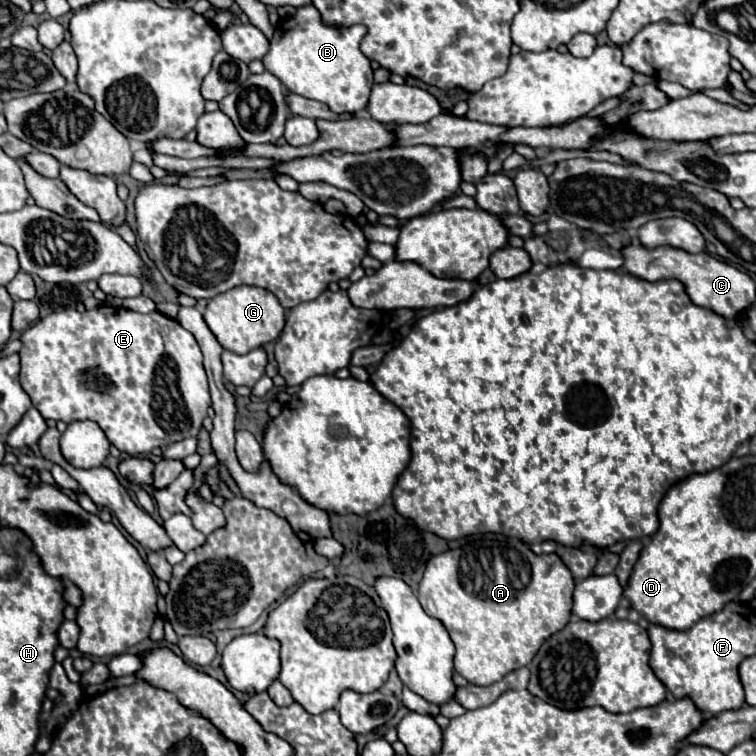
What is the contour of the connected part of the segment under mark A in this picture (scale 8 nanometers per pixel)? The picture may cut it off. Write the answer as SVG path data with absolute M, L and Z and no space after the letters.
M505 535L485 537L477 547L477 557L465 555L463 549L445 551L429 559L425 575L419 583L419 603L427 615L437 617L451 641L455 643L455 671L473 685L491 685L509 671L531 663L539 647L569 623L573 607L575 579L559 555L537 557L527 543Z

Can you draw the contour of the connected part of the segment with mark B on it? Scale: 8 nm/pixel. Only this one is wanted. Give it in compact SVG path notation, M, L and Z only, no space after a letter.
M312 4L299 7L295 17L281 23L271 39L271 49L263 57L263 65L291 91L307 99L329 105L333 113L355 115L367 109L367 99L373 87L371 61L361 53L359 43L367 29L353 25L333 29L321 23L321 15Z

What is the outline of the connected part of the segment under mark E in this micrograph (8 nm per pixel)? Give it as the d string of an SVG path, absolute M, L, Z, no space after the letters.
M99 305L85 313L65 309L25 329L21 343L21 387L45 419L95 421L107 439L127 455L143 455L201 431L211 405L203 355L195 337L159 311L143 315L119 305Z

